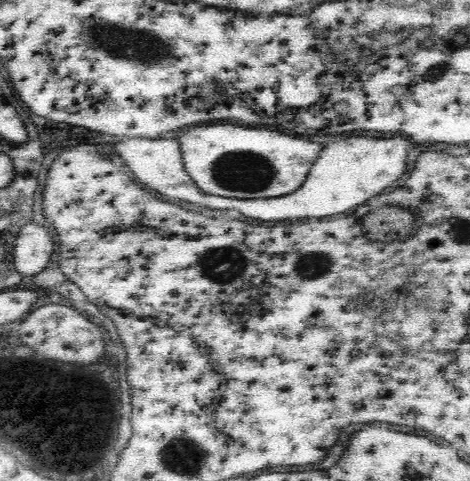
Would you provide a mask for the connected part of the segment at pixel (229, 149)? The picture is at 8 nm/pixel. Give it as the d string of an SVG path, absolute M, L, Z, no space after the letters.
M232 124L198 126L176 138L184 170L204 194L222 198L276 198L298 190L306 180L322 146L268 128L240 128Z

